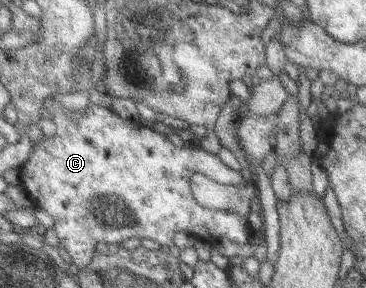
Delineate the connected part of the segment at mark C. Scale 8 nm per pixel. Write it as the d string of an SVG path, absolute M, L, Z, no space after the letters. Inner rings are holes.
M51 101L48 102L47 105L47 114L56 125L56 135L54 137L44 136L40 142L35 143L32 146L29 161L19 170L18 179L21 186L27 193L27 196L33 201L35 206L42 208L52 217L57 240L63 247L65 247L65 250L69 252L69 256L71 256L71 260L73 260L72 263L79 269L84 269L91 264L92 257L95 256L95 248L97 248L98 244L106 243L107 245L112 246L121 244L123 240L127 240L128 238L154 240L163 246L171 246L171 244L174 244L174 238L177 232L187 232L202 241L208 240L213 244L223 240L223 237L235 244L239 244L239 246L243 246L243 244L247 244L247 242L249 242L249 238L251 238L251 230L249 230L249 222L247 222L246 218L240 216L240 214L226 213L221 209L205 209L196 202L195 198L193 198L193 194L191 193L191 182L189 182L189 180L191 180L191 174L195 174L195 172L205 173L207 177L213 179L219 184L232 184L239 186L245 183L241 172L226 166L219 159L218 154L209 154L209 152L205 152L205 150L202 150L199 147L192 147L189 145L179 148L179 146L175 146L175 144L173 144L173 142L171 142L165 134L156 132L152 128L146 128L145 126L140 125L137 121L131 121L129 119L123 120L121 116L117 116L117 114L115 114L109 105L98 106L98 104L89 103L85 110L79 111L76 108L75 110L68 111ZM70 112L76 113L78 117L76 122L73 122L73 120L70 120L69 116L67 116Z

